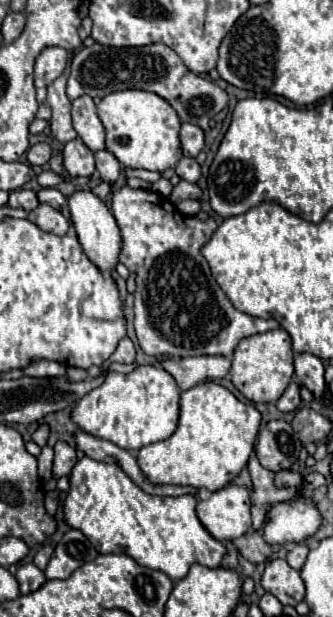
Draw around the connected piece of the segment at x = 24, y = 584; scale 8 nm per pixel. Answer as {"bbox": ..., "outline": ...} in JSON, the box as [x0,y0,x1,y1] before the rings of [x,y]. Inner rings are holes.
{"bbox":[17,564,47,594],"outline":[[[23,564],[19,570],[17,570],[17,580],[19,580],[19,590],[21,594],[31,594],[35,590],[39,590],[47,578],[45,574],[35,566],[35,564]]]}

